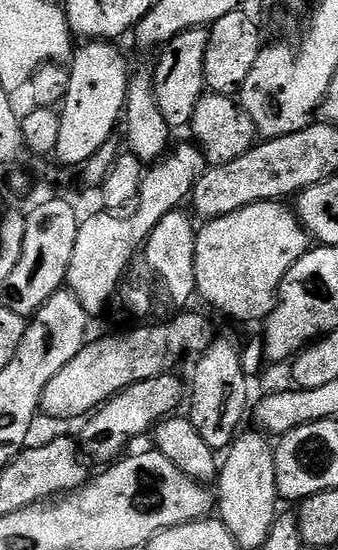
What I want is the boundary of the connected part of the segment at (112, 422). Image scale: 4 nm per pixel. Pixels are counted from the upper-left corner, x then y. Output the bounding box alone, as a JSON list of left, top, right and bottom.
[79,374,187,462]

